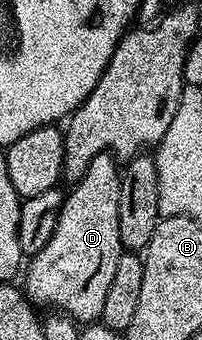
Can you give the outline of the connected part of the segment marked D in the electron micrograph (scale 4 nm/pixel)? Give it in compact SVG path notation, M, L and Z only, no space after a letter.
M102 153L91 160L83 178L70 186L71 193L69 189L64 196L63 206L57 215L57 227L49 243L45 243L41 251L34 253L25 265L25 276L21 285L32 305L48 305L48 310L65 313L76 323L99 321L105 294L109 292L113 275L117 271L117 259L121 259L125 251L121 243L121 227L117 227L117 202L121 199L120 172L120 162L110 153Z

